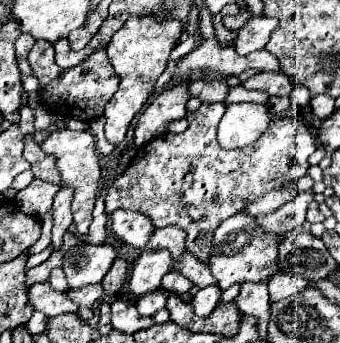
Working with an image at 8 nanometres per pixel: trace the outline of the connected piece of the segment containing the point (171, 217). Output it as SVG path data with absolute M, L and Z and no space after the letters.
M221 102L217 104L201 104L195 112L189 112L189 128L181 134L163 134L149 144L141 146L137 156L131 160L129 168L119 176L113 186L107 192L105 198L105 214L111 216L115 210L137 210L151 218L153 226L169 226L175 224L187 232L185 248L187 252L193 252L197 260L205 262L209 258L211 238L213 230L229 216L245 210L255 198L261 194L281 188L285 184L297 182L309 168L307 158L317 150L317 138L307 130L307 126L301 120L273 120L269 128L263 132L261 138L257 138L253 144L241 148L241 150L223 150L215 138L217 124L225 112L225 106Z

